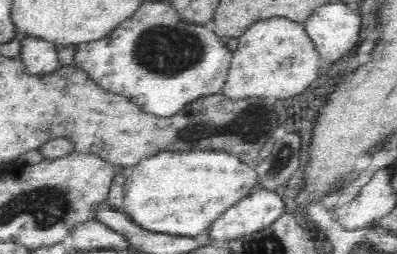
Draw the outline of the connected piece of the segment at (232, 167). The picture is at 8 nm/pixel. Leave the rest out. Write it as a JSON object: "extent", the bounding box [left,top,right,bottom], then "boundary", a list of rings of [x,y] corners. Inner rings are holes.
{"extent":[122,152,258,238],"boundary":[[[160,152],[136,164],[125,184],[122,212],[141,229],[158,234],[187,236],[196,238],[210,230],[217,218],[241,198],[250,194],[258,185],[258,175],[254,164],[244,164],[240,158],[226,152]]]}

